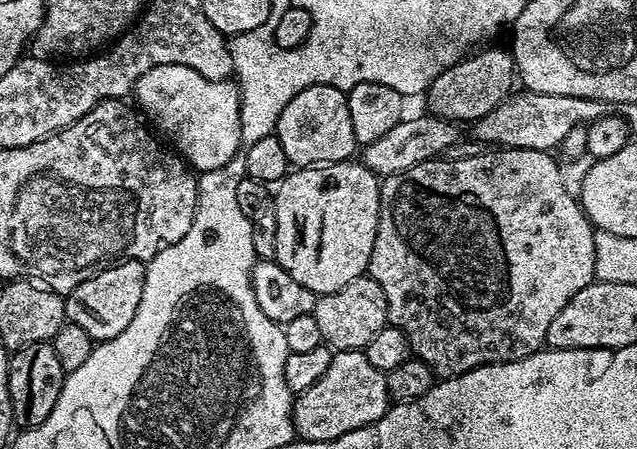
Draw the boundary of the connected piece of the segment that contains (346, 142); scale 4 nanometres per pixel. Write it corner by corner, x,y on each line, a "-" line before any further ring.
309,86
305,90
301,90
301,94
297,94
297,98
293,98
293,102
289,102
289,106
285,106
285,110
281,110
273,134
285,150
288,165
295,168
340,164
343,160
351,160
354,152
355,155
357,152
353,122
349,118
347,92
333,86

